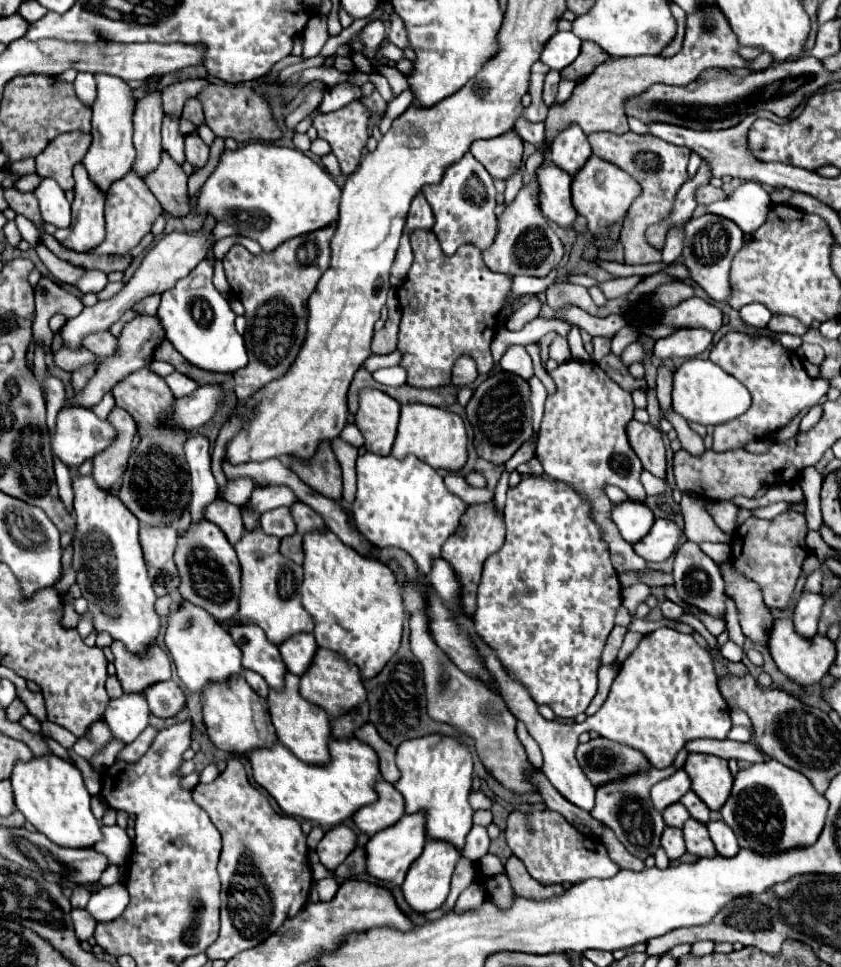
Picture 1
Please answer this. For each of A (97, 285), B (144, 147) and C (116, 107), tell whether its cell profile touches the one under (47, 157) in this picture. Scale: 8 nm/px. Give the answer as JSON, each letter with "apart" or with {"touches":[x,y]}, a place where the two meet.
{"A":"apart","B":"apart","C":{"touches":[88,146]}}

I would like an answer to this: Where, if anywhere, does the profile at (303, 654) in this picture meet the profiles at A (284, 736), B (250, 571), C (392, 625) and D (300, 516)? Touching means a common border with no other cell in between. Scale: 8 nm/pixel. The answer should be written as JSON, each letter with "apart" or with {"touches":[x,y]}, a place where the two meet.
{"A":{"touches":[294,673]},"B":{"touches":[294,635]},"C":{"touches":[315,640]},"D":"apart"}

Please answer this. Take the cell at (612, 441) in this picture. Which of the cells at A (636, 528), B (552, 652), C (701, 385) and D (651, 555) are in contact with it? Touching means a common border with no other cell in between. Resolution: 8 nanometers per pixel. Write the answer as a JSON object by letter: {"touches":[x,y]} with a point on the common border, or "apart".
{"A":{"touches":[617,527]},"B":{"touches":[591,516]},"C":"apart","D":{"touches":[638,554]}}

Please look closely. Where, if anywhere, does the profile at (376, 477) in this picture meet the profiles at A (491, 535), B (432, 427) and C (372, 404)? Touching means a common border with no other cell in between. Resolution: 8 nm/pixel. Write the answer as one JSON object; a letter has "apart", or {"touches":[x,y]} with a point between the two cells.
{"A":{"touches":[455,531]},"B":{"touches":[416,457]},"C":{"touches":[378,454]}}

